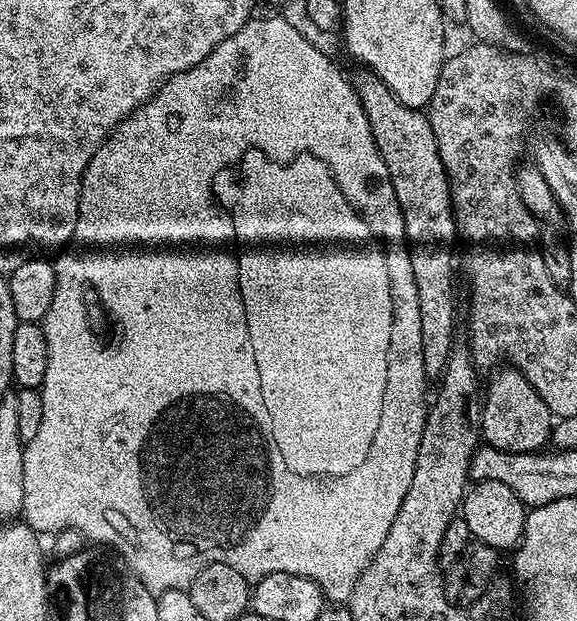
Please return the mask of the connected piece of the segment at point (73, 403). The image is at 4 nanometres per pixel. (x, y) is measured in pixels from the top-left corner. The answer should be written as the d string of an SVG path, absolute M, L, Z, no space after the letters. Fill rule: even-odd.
M253 17L237 33L233 33L233 37L221 41L221 45L217 45L217 49L213 49L213 53L209 53L205 61L193 65L193 69L185 73L177 73L173 78L168 79L148 103L142 103L124 123L120 123L111 132L111 136L101 145L101 149L93 153L81 181L81 197L73 246L67 250L62 252L64 255L59 260L54 260L56 289L48 312L41 322L48 345L49 365L45 368L45 381L41 388L43 396L41 425L37 428L33 441L29 441L23 448L25 501L22 518L27 526L37 533L44 533L43 531L54 533L72 527L79 530L92 544L107 545L110 544L110 539L120 543L120 545L115 544L118 545L119 556L130 565L133 573L153 593L182 591L190 588L197 573L201 573L205 565L220 563L233 565L233 569L237 569L237 573L241 573L249 581L260 579L269 573L304 575L322 585L324 595L332 604L346 604L351 598L355 582L365 573L373 557L377 557L377 549L381 549L389 533L389 525L393 525L397 517L397 509L401 509L401 501L405 493L409 493L409 485L413 485L413 469L417 465L417 449L421 445L425 418L425 403L423 407L425 376L421 361L421 309L417 309L417 285L413 282L411 258L405 246L403 214L399 212L389 169L385 167L385 161L375 144L369 118L366 117L365 109L362 108L352 80L350 78L347 80L339 72L338 65L317 44L310 43L289 20ZM147 147L199 147L199 179L191 183L191 191L187 191L187 199L175 199L175 195L167 195L163 187L135 187L135 181L139 177L143 177L145 179L143 183L147 183L149 165L151 165L151 161L147 161L151 157ZM79 283L88 283L99 294L104 309L111 314L111 319L115 322L115 332L112 333L108 343L95 336L95 331L87 320L87 311L79 300Z

